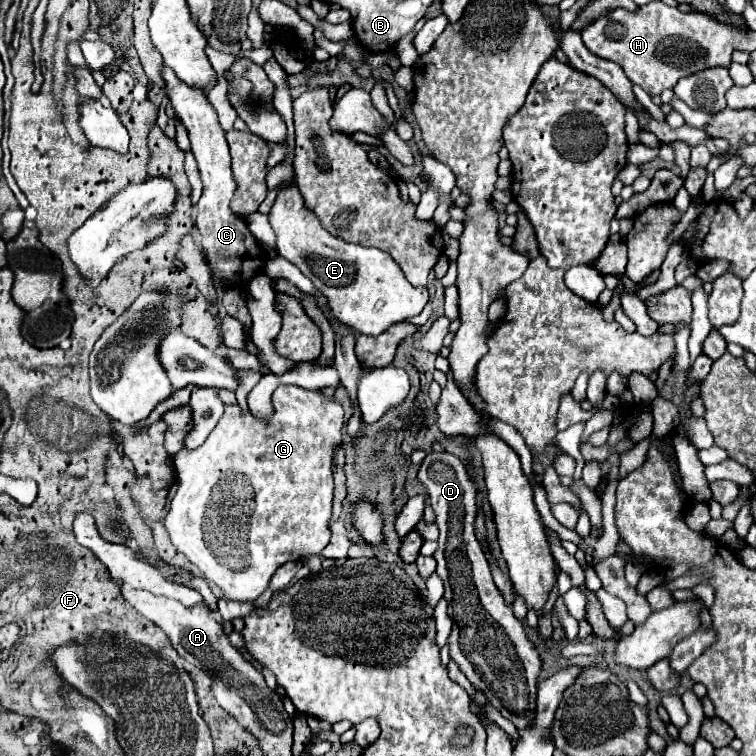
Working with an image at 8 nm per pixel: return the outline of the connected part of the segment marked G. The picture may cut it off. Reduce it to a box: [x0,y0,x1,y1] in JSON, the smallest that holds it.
[164,385,344,603]

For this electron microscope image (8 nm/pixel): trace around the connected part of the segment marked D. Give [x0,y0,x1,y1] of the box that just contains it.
[418,451,542,729]

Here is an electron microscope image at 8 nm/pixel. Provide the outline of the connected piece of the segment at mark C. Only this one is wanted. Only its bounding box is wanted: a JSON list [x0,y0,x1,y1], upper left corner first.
[162,67,266,295]

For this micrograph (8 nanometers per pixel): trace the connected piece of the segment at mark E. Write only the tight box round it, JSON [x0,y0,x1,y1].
[270,183,428,335]

